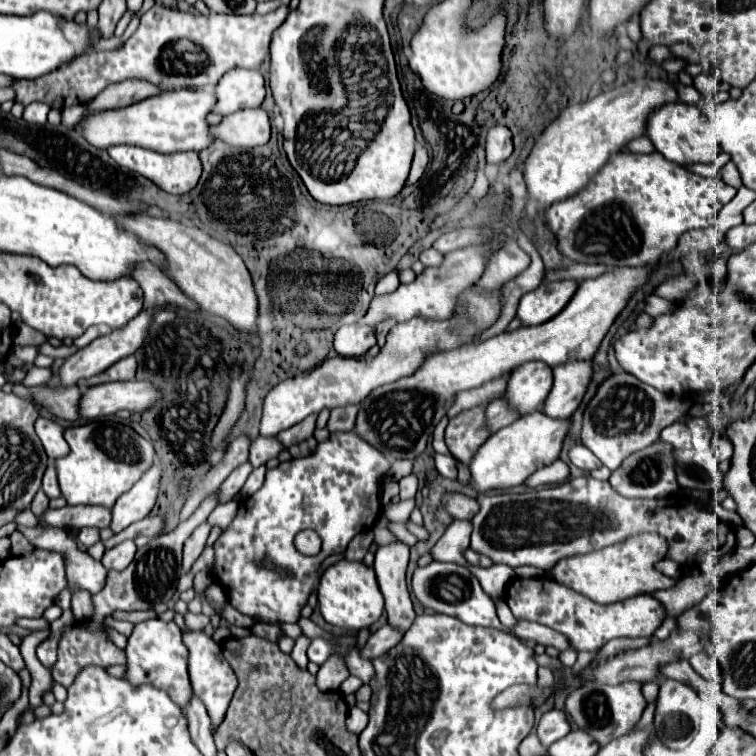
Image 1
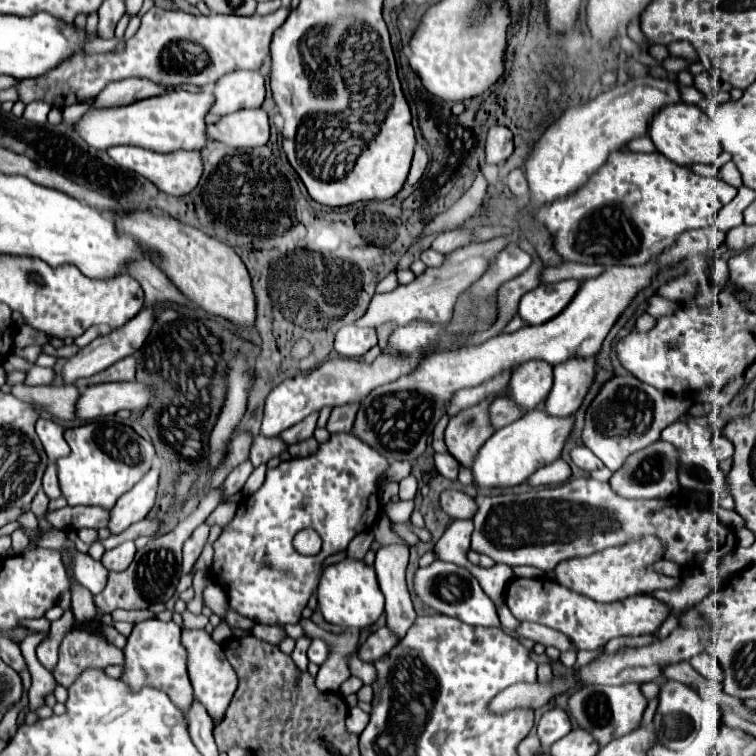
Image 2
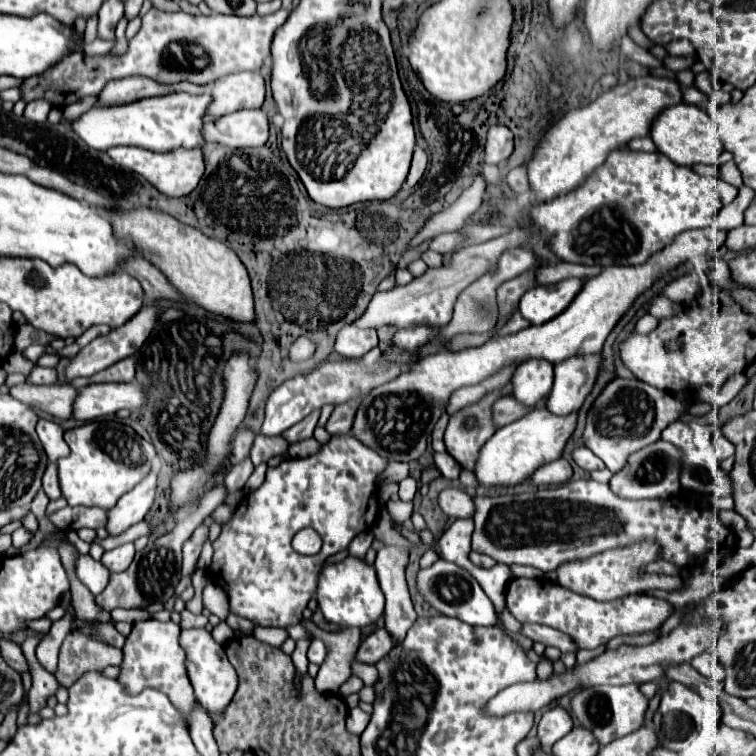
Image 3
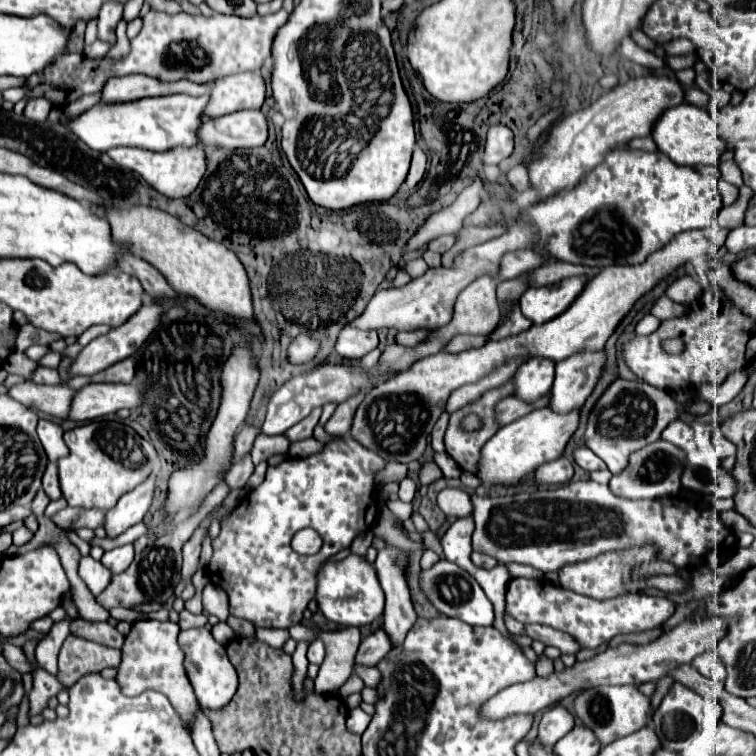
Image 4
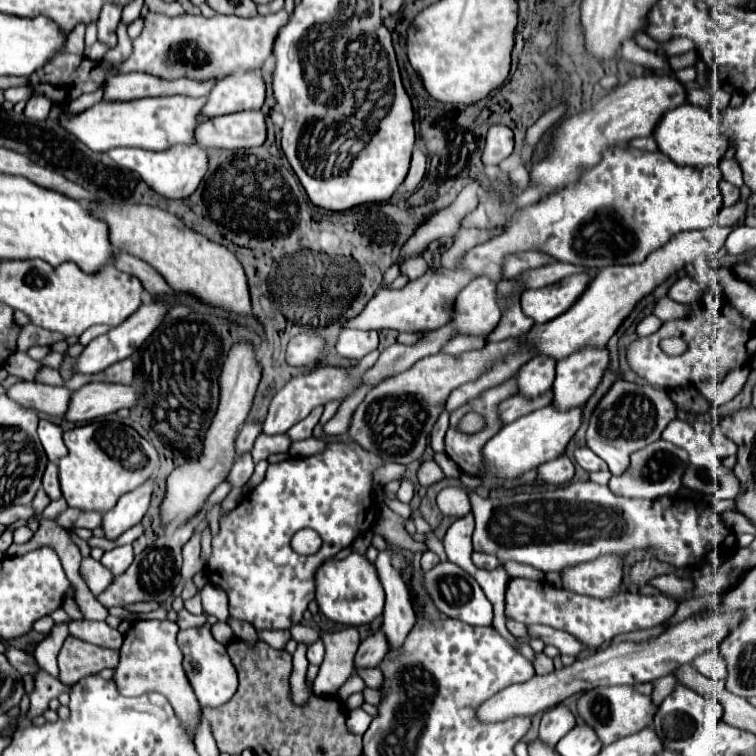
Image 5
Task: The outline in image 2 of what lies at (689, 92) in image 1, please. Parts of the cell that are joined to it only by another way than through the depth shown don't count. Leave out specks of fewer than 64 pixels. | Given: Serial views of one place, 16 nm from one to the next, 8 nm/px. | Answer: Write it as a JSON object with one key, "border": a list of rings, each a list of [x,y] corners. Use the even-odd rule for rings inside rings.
{"border":[[[678,86],[678,88],[680,88],[680,100],[682,102],[698,104],[698,102],[702,102],[702,98],[704,98],[694,86]]]}

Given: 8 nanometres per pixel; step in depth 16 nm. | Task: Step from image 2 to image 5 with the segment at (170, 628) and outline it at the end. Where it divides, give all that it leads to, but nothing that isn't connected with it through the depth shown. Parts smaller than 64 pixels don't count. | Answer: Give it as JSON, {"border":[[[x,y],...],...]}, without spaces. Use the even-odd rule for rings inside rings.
{"border":[[[138,620],[128,630],[124,644],[120,648],[120,664],[116,668],[116,684],[124,696],[140,696],[144,692],[160,692],[168,698],[176,714],[180,716],[184,730],[188,736],[192,736],[194,726],[198,722],[200,704],[194,696],[194,690],[184,674],[182,660],[184,654],[176,642],[178,636],[178,624],[170,620]]]}

